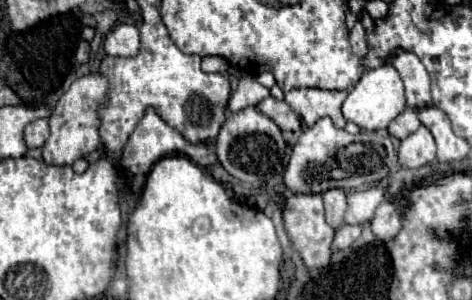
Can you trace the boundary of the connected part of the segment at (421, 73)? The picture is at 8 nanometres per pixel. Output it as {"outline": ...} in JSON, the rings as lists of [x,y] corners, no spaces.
{"outline":[[[396,49],[396,53],[392,53],[392,57],[388,57],[388,63],[392,67],[396,67],[396,71],[400,73],[400,77],[404,81],[408,107],[420,109],[420,107],[432,103],[428,71],[424,69],[422,61],[414,53],[404,53],[404,49]]]}

